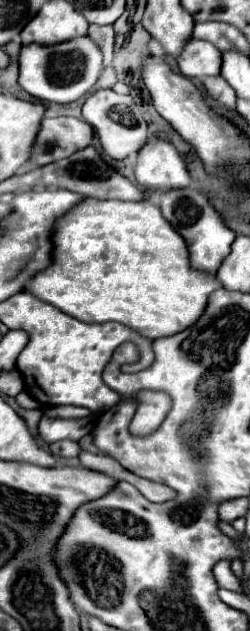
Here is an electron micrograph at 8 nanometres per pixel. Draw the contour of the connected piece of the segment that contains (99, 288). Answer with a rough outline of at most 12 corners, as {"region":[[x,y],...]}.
{"region":[[84,198],[24,292],[156,340],[216,276],[148,200]]}

